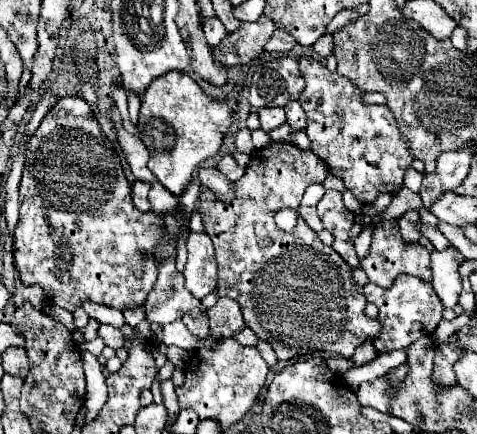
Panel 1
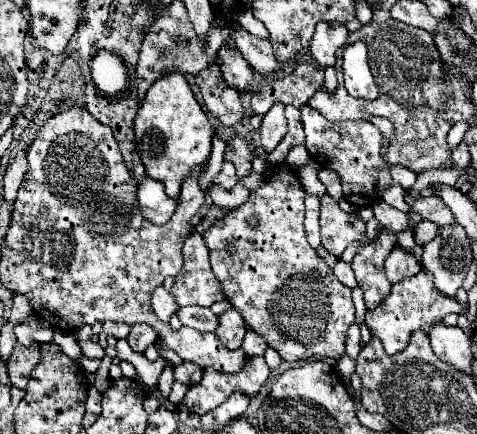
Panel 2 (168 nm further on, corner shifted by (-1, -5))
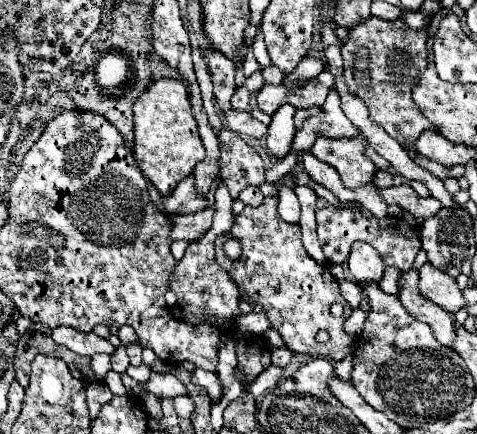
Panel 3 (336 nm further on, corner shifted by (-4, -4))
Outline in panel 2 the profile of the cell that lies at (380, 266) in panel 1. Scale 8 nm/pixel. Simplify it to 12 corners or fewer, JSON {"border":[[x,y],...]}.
{"border":[[382,228],[352,260],[368,308],[390,294],[384,260],[396,234]]}

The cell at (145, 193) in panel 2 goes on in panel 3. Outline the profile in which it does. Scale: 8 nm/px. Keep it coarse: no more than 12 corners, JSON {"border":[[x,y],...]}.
{"border":[[185,177],[163,205],[171,213],[195,213],[207,207],[193,177]]}

